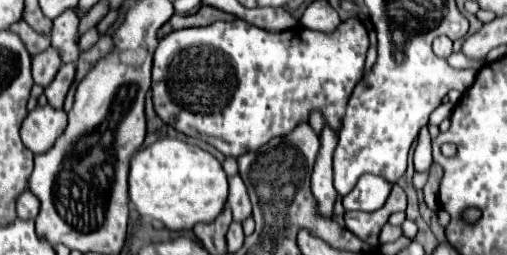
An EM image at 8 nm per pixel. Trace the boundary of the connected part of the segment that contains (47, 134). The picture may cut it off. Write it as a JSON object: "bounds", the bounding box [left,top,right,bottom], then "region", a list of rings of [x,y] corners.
{"bounds":[20,105,66,153],"region":[[[46,105],[36,107],[34,111],[28,113],[28,117],[22,123],[20,137],[22,143],[32,153],[42,153],[56,143],[56,139],[62,135],[64,129],[66,129],[66,113],[62,109]]]}

